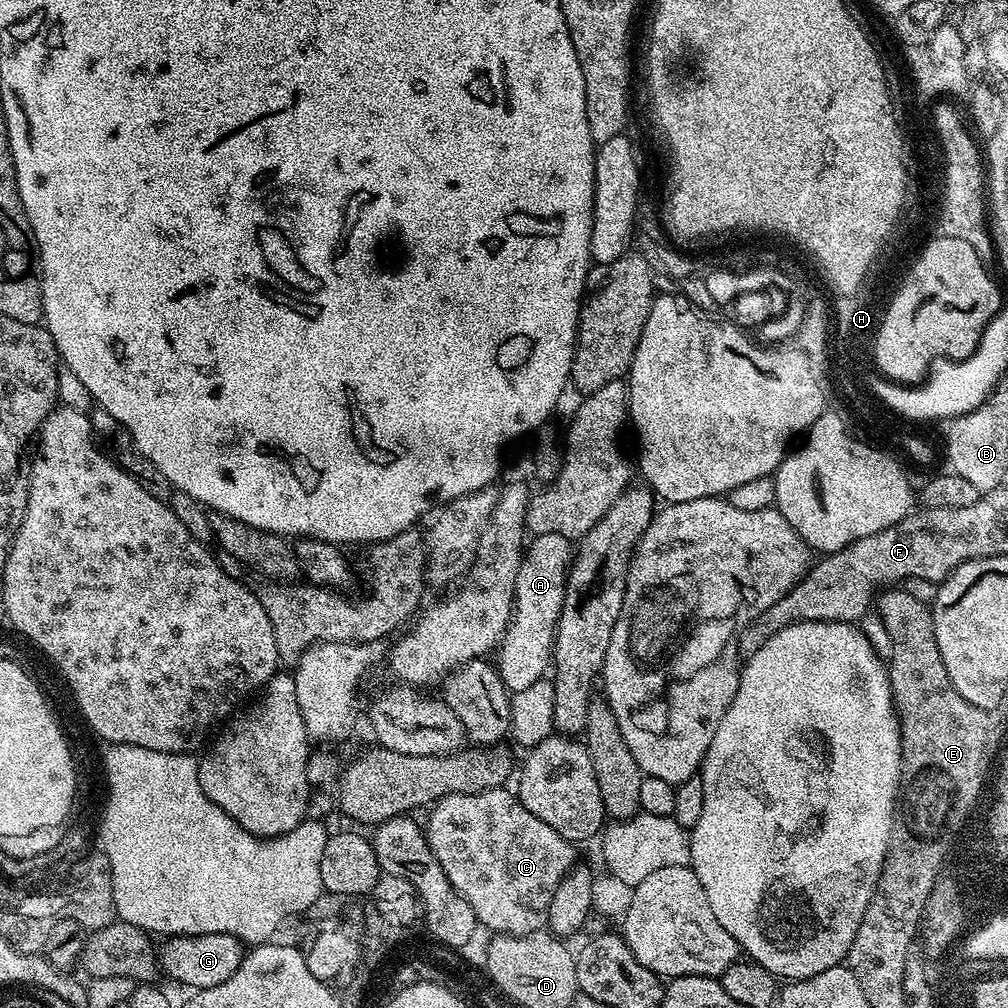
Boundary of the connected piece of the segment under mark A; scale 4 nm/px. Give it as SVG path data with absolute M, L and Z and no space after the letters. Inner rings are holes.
M542 534L533 537L525 547L518 574L515 576L515 602L510 627L504 634L499 645L500 660L496 662L496 669L503 680L503 684L513 693L526 690L534 682L545 677L547 666L552 662L555 643L555 630L560 621L562 602L565 601L565 582L571 565L572 542L560 534Z

